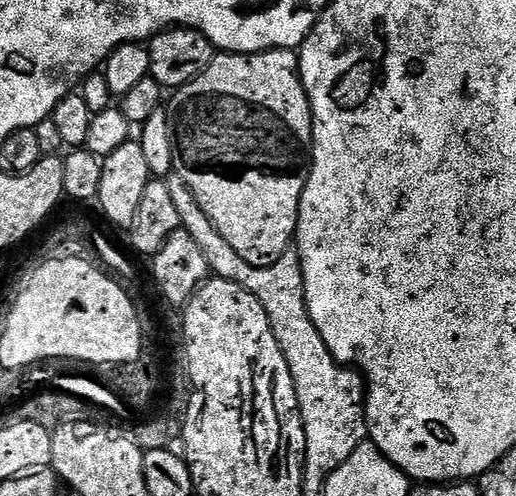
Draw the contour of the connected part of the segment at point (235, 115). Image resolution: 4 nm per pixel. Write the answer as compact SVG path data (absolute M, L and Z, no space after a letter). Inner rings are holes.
M293 49L263 53L215 52L208 71L184 87L173 90L168 101L174 173L192 191L196 203L228 239L228 247L252 267L268 267L296 241L300 199L310 177L314 147L314 116L298 70L299 54Z

